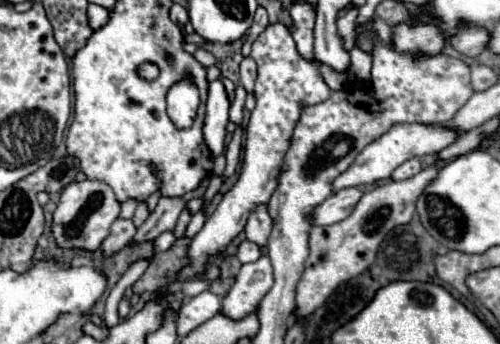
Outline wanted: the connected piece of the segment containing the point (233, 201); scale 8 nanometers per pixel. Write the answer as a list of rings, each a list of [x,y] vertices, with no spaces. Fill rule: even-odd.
[[[274,23],[264,29],[264,33],[254,41],[252,55],[258,65],[258,77],[254,87],[256,107],[250,115],[250,123],[246,129],[246,147],[242,171],[236,185],[224,195],[218,209],[206,219],[202,231],[192,239],[188,247],[188,263],[174,275],[182,277],[182,273],[202,273],[210,261],[214,261],[246,227],[250,213],[258,205],[266,205],[278,187],[278,177],[282,175],[282,161],[286,157],[286,149],[290,149],[290,137],[294,133],[294,125],[306,105],[316,105],[330,97],[330,89],[326,89],[326,81],[322,81],[320,63],[306,61],[292,39],[290,29],[284,23]]]

